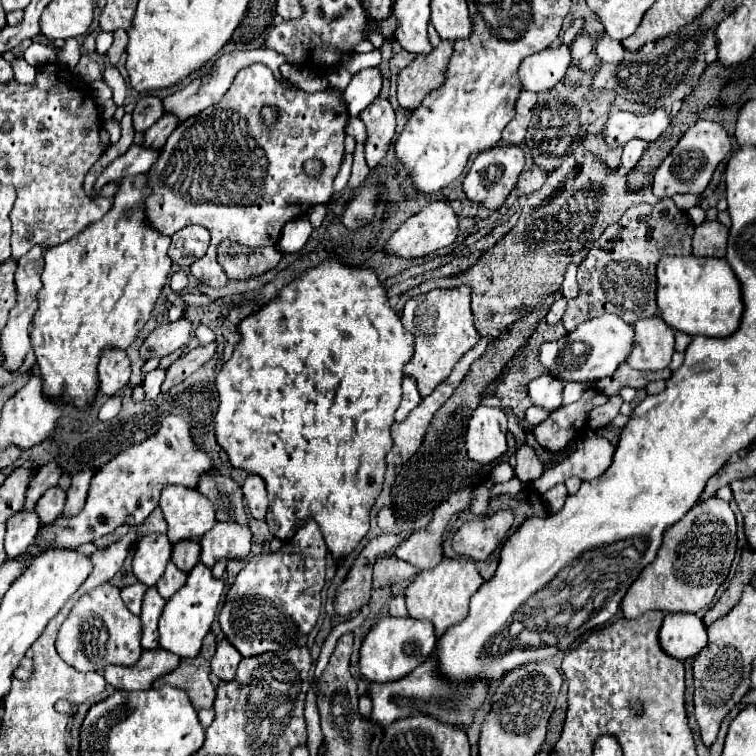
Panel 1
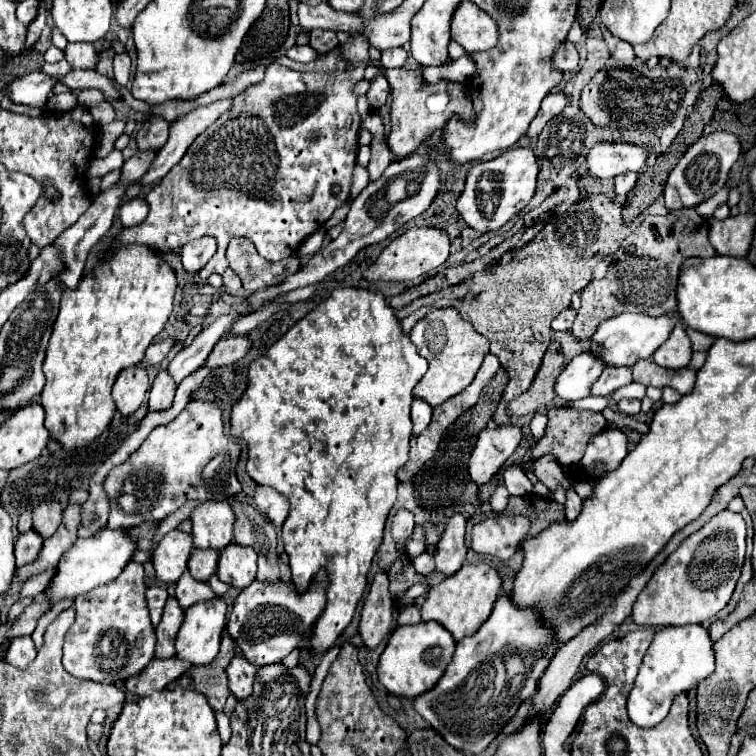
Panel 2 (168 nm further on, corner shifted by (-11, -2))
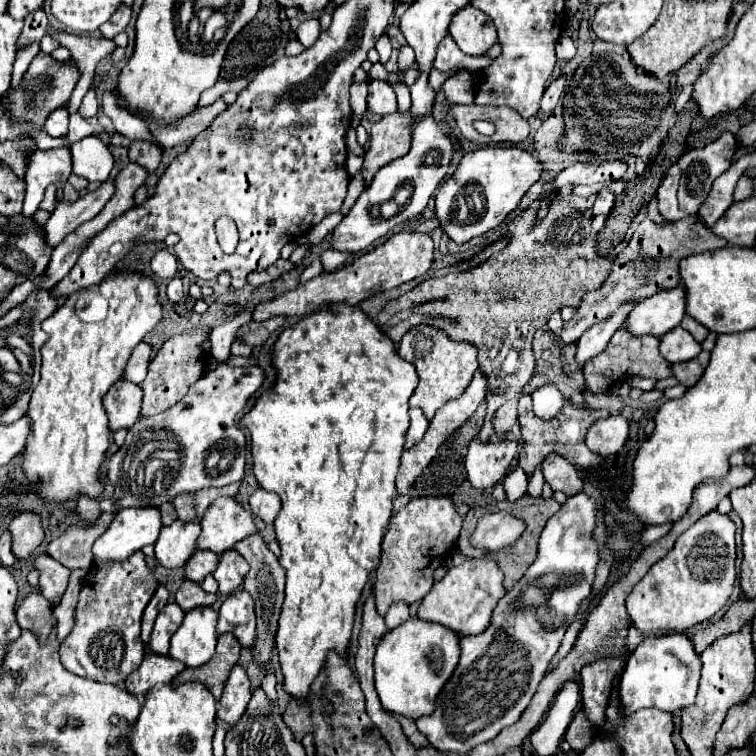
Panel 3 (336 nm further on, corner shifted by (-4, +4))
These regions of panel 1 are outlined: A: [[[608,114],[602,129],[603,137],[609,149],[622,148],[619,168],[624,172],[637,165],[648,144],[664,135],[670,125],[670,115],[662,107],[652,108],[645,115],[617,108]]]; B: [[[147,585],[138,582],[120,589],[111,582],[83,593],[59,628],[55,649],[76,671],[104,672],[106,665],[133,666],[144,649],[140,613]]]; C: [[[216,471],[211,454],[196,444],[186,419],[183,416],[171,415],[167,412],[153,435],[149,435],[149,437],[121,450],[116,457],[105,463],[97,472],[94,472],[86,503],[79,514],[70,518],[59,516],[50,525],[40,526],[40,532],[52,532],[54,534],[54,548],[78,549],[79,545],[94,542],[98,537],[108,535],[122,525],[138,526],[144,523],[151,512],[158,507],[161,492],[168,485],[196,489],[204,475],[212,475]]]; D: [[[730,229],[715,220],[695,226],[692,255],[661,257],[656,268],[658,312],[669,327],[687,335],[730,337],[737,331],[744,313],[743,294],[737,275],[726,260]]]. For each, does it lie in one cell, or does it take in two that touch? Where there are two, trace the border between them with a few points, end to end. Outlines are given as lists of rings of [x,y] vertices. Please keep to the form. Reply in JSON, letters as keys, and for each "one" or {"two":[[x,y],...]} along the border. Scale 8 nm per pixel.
{"A":{"two":[[647,144],[643,140],[632,139],[622,148]]},"B":{"two":[[122,589],[120,596],[124,604],[131,612],[139,616]]},"C":"one","D":{"two":[[692,255],[709,256],[725,258]]}}

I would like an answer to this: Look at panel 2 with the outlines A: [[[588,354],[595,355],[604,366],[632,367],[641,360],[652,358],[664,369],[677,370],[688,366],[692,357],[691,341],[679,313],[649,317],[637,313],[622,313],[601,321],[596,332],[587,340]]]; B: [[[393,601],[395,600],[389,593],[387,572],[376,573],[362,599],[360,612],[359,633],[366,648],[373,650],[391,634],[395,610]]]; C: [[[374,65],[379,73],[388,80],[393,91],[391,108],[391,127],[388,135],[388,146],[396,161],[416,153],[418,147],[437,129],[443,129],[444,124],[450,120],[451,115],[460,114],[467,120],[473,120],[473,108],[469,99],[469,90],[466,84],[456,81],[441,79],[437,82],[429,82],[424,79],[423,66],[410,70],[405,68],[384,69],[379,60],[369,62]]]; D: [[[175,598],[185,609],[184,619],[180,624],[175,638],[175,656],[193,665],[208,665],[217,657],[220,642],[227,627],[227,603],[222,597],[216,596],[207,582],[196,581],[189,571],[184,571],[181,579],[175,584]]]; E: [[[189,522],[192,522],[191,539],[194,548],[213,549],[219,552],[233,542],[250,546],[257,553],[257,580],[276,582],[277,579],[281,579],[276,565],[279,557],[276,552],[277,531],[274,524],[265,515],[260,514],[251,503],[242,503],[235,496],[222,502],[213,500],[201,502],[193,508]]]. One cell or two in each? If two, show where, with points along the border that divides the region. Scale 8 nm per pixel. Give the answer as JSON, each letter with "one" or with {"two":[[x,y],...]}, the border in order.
{"A":{"two":[[679,320],[673,325],[666,338],[651,355],[652,357]]},"B":"one","C":"one","D":{"two":[[217,596],[195,602],[185,609]]},"E":{"two":[[227,500],[226,502],[235,517],[232,525],[232,538],[234,541]]}}

